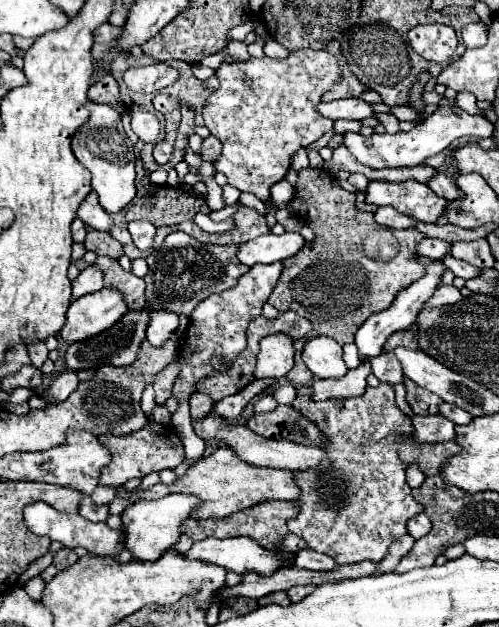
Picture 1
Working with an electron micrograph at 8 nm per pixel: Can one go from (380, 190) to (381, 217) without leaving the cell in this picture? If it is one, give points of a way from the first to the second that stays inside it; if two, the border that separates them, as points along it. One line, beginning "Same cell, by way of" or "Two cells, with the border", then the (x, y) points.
Two cells, with the border (377, 207), (394, 207), (394, 209), (402, 213), (402, 215), (409, 215), (410, 217), (414, 217), (414, 219), (417, 219), (419, 222)

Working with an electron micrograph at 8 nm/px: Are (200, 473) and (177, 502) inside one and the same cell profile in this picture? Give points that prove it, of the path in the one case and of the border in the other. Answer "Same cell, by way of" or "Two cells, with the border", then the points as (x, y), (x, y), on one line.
Two cells, with the border (135, 499), (156, 500), (172, 493), (195, 495), (203, 499), (203, 503), (199, 509), (195, 510), (192, 518)

